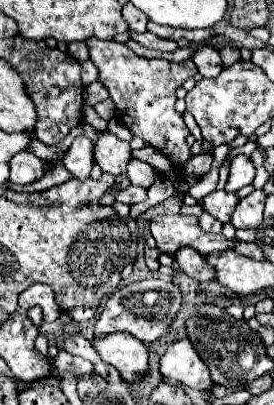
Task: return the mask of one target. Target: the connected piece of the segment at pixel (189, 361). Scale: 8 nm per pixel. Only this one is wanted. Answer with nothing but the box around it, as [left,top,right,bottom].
[159,339,213,389]

